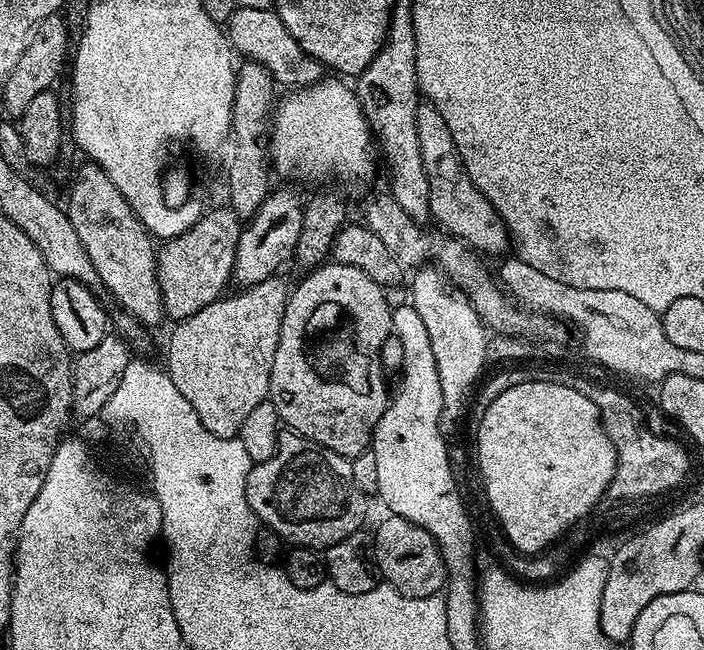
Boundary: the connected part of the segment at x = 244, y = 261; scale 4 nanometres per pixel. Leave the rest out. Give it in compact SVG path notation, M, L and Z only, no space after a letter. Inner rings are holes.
M269 191L258 210L241 227L236 247L236 261L232 267L232 280L240 288L249 288L263 280L271 280L287 260L296 252L298 238L304 229L304 204L292 192Z

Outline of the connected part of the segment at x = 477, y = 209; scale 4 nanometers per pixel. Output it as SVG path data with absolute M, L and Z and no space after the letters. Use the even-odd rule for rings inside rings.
M422 102L416 108L416 125L418 146L422 150L422 168L426 170L426 182L430 186L428 211L431 219L436 219L441 224L437 225L447 235L463 240L477 253L506 251L510 248L508 225L466 174L464 164L454 151L454 138L450 138L450 126L446 126L446 118L438 114L433 104Z

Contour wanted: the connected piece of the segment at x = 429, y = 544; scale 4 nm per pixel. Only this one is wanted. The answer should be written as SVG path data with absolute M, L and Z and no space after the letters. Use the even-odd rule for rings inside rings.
M385 515L385 520L377 526L376 532L372 536L372 554L376 558L376 571L391 586L396 588L404 596L410 598L426 598L437 595L445 587L446 569L444 559L440 553L440 547L436 545L436 540L422 526L410 522L401 516Z

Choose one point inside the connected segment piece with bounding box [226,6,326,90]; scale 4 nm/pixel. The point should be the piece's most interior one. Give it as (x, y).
(257, 33)

